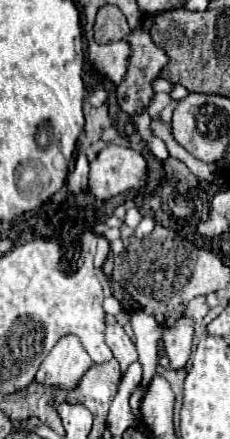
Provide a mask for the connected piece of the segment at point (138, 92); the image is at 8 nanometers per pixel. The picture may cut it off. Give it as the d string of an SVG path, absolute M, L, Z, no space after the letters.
M142 28L130 32L126 40L132 46L132 58L128 64L128 74L124 82L118 86L116 96L118 104L124 112L134 114L140 108L146 108L152 96L150 82L160 76L162 66L168 62L164 50L160 50L148 32Z

